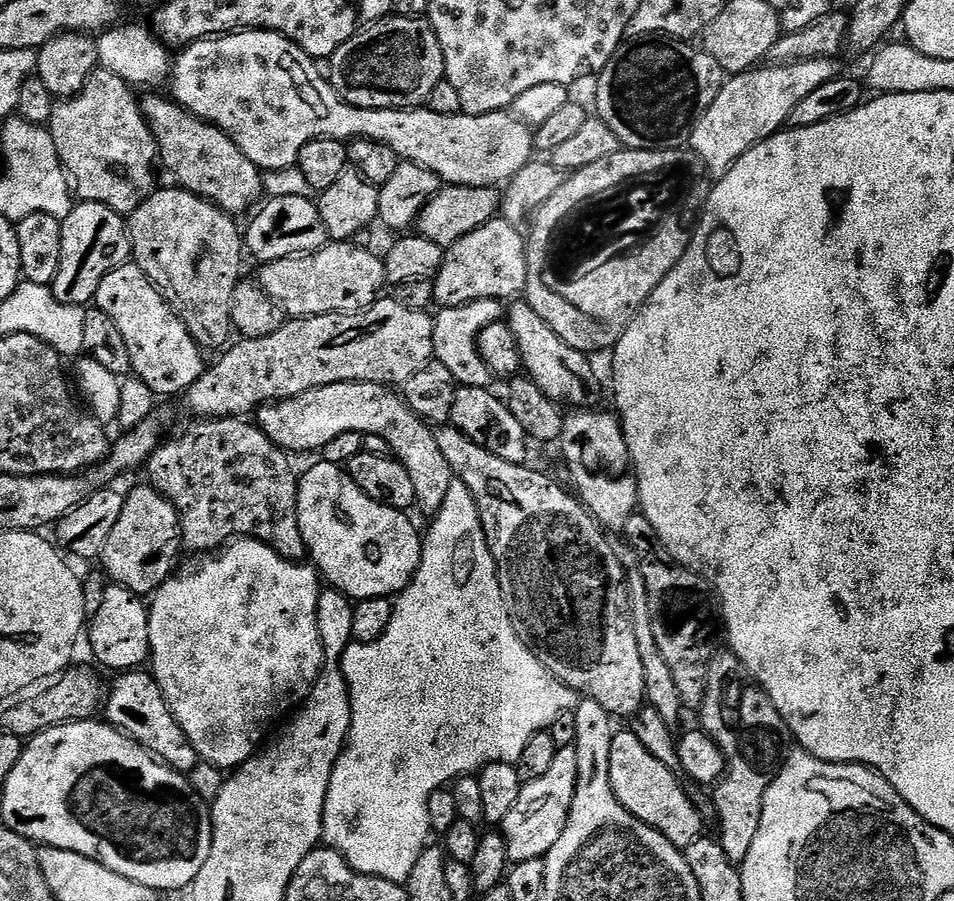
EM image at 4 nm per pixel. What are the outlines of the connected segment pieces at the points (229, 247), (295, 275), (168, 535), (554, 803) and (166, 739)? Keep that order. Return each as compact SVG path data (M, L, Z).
M179 186L157 187L152 195L139 201L126 220L128 240L132 243L131 259L159 288L164 301L172 307L174 314L186 326L201 349L223 349L229 343L228 335L233 335L232 299L240 276L240 255L246 249L242 243L241 225L235 224L233 217L223 212L219 206L195 196Z
M328 242L314 252L270 261L260 269L262 269L258 277L260 288L292 318L321 316L331 312L361 312L376 303L381 295L380 287L385 287L386 284L383 259L364 248L359 248L356 242Z
M143 487L125 495L122 515L118 522L114 522L114 530L110 530L110 538L106 538L98 563L111 583L130 590L138 597L148 598L173 575L177 567L176 555L182 552L182 541L180 516L175 506L155 488Z
M575 747L557 748L550 770L546 770L542 778L529 780L521 787L518 802L514 802L514 810L506 814L502 825L504 848L512 864L547 857L554 842L558 842L572 805L577 772Z
M128 670L117 676L120 677L113 682L112 689L109 692L107 689L106 703L102 708L102 712L108 715L105 716L107 723L125 732L130 739L137 740L156 759L163 760L178 772L187 773L190 768L190 745L182 726L178 726L169 710L156 677L144 670Z

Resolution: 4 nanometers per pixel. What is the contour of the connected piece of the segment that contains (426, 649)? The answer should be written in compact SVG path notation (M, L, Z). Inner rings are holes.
M453 479L450 490L446 490L446 498L436 515L431 517L432 524L426 528L422 543L424 549L420 555L420 565L408 587L395 597L390 626L386 626L386 634L369 644L348 645L340 658L340 669L348 683L350 698L350 730L344 741L344 749L336 759L334 770L330 774L330 786L326 794L326 806L322 818L322 840L327 847L344 855L344 861L356 872L374 878L386 878L395 884L407 885L410 870L414 870L414 862L418 862L418 854L424 851L429 843L430 829L426 802L436 788L451 785L457 778L479 773L487 764L515 764L522 758L522 750L526 750L526 742L534 738L534 734L548 730L560 711L575 709L578 694L569 688L563 680L557 680L538 662L538 658L523 644L510 622L510 614L506 610L506 602L502 598L502 590L496 573L496 563L484 537L484 524L480 521L480 511L463 482Z

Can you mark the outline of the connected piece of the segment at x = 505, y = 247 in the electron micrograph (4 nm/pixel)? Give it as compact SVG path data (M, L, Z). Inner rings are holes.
M497 218L458 238L458 242L445 251L444 260L431 281L431 299L435 303L437 300L440 308L453 308L475 300L504 302L519 297L527 282L528 254L525 237L520 231L517 225Z

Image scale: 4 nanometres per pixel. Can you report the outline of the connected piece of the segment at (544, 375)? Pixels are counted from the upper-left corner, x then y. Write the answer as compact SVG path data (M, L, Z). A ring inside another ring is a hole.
M524 298L513 299L507 305L506 323L512 331L516 349L520 351L523 371L528 379L533 380L538 386L538 390L542 390L546 398L561 406L587 405L584 403L591 398L592 388L584 381L584 376L580 372L587 370L589 357L583 352L566 346L566 342L562 342L562 338L558 338L558 334L554 334L554 330L550 330L550 326L542 322L538 314L534 314L533 307Z

